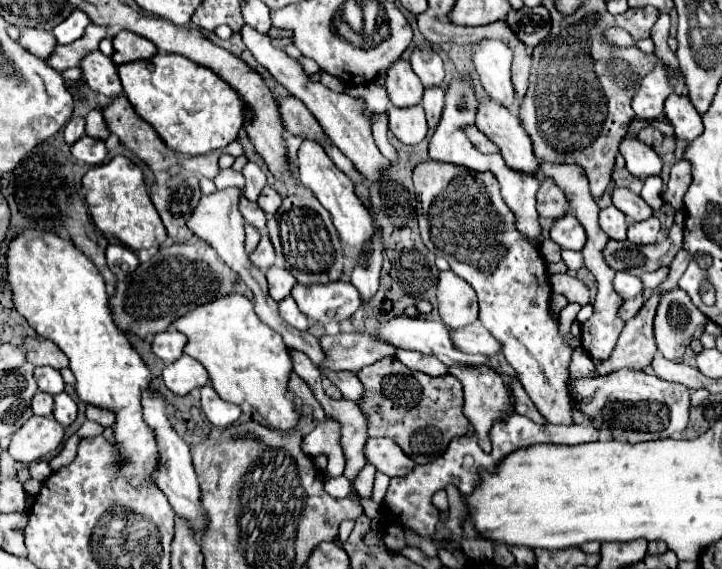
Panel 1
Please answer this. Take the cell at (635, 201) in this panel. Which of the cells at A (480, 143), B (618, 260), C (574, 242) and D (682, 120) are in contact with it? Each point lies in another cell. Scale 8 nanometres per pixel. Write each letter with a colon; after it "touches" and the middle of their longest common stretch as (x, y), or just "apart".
A: apart
B: apart
C: apart
D: apart

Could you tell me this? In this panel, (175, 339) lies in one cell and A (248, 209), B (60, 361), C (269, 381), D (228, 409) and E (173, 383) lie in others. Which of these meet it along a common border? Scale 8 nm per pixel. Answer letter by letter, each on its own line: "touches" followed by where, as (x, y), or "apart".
A: apart
B: apart
C: touches (183, 334)
D: apart
E: touches (174, 360)

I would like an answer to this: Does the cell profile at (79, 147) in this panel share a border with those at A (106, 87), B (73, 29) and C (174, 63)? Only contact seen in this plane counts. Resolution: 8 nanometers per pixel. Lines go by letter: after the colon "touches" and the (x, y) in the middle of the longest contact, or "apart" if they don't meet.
A: apart
B: apart
C: apart

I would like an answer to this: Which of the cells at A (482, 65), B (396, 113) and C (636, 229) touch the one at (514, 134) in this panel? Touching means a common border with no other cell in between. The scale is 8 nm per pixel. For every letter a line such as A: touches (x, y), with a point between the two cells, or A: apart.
A: touches (499, 102)
B: apart
C: apart

